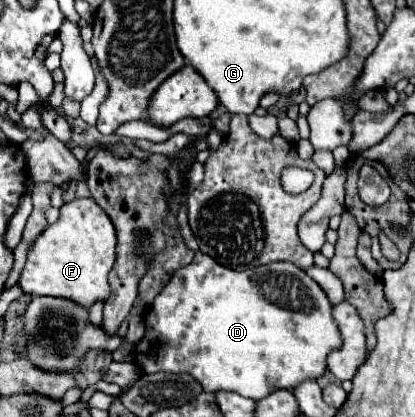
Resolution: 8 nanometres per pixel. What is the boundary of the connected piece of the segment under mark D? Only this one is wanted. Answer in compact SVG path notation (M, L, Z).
M195 253L193 263L181 267L157 295L155 303L145 313L145 325L147 335L143 343L151 353L141 351L139 363L143 363L147 373L187 371L203 385L203 391L233 391L255 401L271 391L291 391L307 379L321 379L327 371L325 357L329 351L341 347L341 333L333 319L333 305L325 291L293 263L269 263L233 271L215 263L209 255Z

